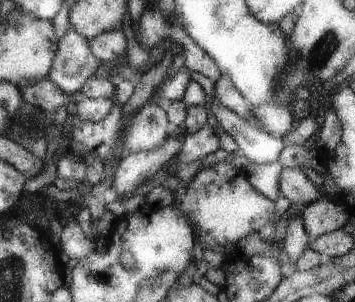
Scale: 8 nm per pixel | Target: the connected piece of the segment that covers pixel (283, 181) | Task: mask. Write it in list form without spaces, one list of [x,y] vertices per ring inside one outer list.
[[[282,167],[275,183],[278,184],[278,195],[285,196],[291,203],[306,206],[318,197],[324,196],[322,191],[306,177],[300,167]]]

